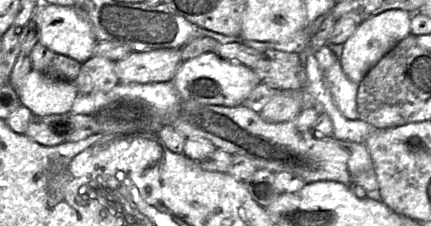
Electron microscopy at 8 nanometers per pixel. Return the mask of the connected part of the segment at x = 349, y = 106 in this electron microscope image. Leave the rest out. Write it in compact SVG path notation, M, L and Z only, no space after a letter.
M340 60L325 71L329 89L339 111L350 120L357 120L357 93L359 84L348 79L341 67Z

